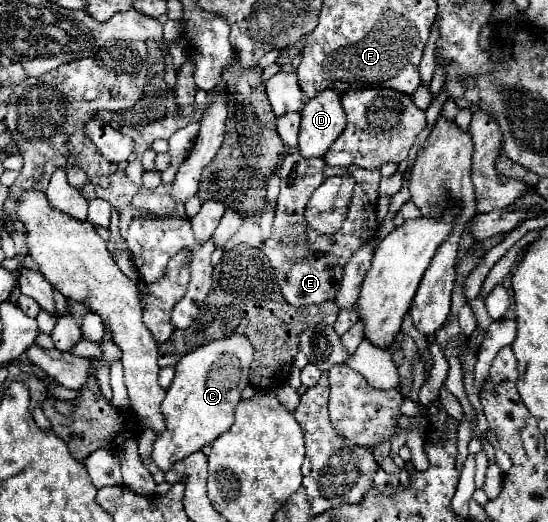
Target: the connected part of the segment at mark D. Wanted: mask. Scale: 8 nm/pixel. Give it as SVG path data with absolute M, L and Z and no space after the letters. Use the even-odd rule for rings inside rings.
M324 90L308 100L301 110L298 152L304 158L322 158L346 128L346 114L340 108L340 94Z

